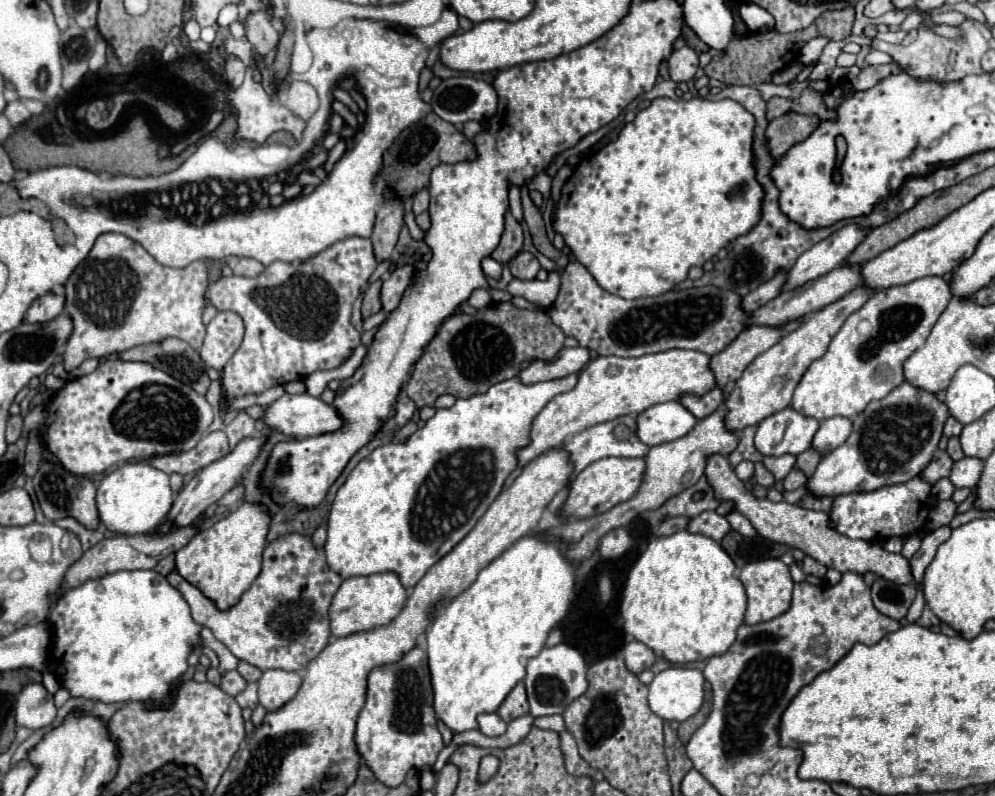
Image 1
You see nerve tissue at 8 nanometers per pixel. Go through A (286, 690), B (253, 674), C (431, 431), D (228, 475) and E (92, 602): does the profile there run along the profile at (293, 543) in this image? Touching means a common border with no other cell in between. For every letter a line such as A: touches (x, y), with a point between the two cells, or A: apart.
A: touches (283, 669)
B: touches (252, 664)
C: touches (331, 568)
D: apart
E: touches (184, 600)

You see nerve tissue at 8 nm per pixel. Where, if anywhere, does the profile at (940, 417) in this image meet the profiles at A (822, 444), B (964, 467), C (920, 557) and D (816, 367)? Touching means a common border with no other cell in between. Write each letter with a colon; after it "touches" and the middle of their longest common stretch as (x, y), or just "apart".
A: touches (844, 441)
B: apart
C: apart
D: touches (877, 399)

